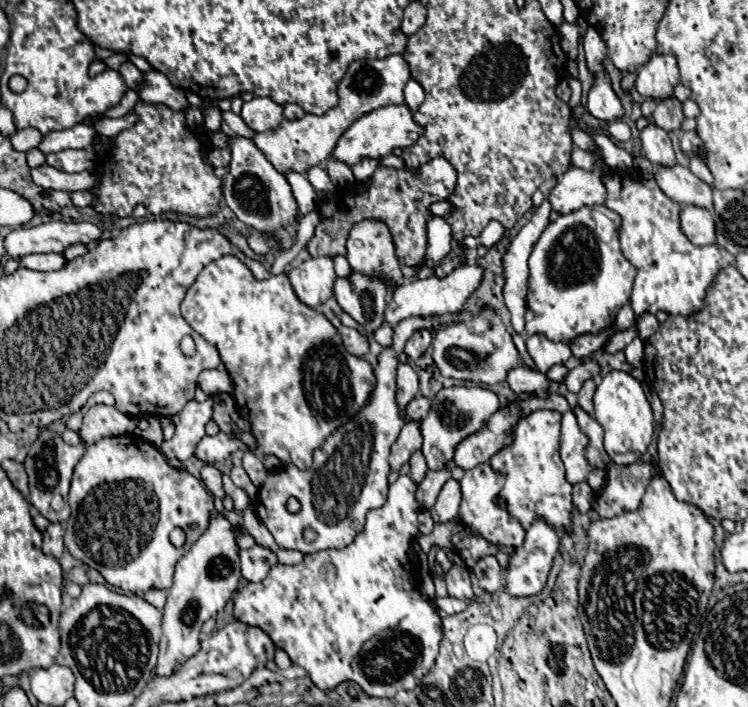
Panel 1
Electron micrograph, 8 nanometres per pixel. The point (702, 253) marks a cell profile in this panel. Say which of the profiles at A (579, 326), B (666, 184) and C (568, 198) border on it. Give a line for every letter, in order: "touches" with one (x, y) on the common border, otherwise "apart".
A: touches (628, 263)
B: touches (665, 193)
C: touches (604, 186)

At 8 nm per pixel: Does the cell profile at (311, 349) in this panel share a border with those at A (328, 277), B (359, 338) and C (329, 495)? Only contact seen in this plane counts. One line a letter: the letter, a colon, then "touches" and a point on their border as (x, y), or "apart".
A: touches (297, 295)
B: touches (345, 347)
C: touches (335, 430)

